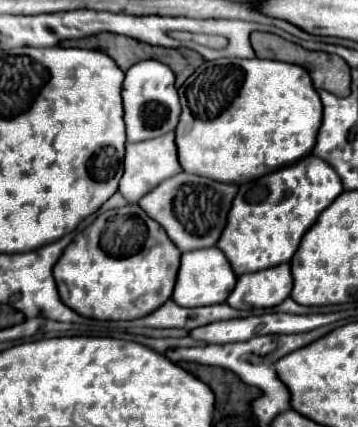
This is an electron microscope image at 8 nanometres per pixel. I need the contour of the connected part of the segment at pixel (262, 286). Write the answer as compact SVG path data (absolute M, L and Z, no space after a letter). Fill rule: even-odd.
M283 264L271 270L239 276L235 290L227 298L227 304L235 306L237 310L273 308L291 294L291 288L293 288L291 266Z

